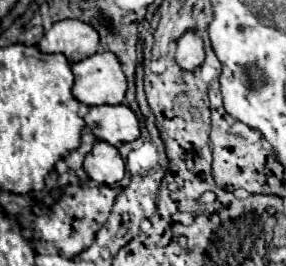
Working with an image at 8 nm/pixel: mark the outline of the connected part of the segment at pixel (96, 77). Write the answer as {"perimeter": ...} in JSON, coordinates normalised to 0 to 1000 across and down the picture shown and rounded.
{"perimeter":[[[395,195],[325,203],[255,241],[262,316],[255,361],[297,398],[423,391],[444,338],[444,301]]]}

